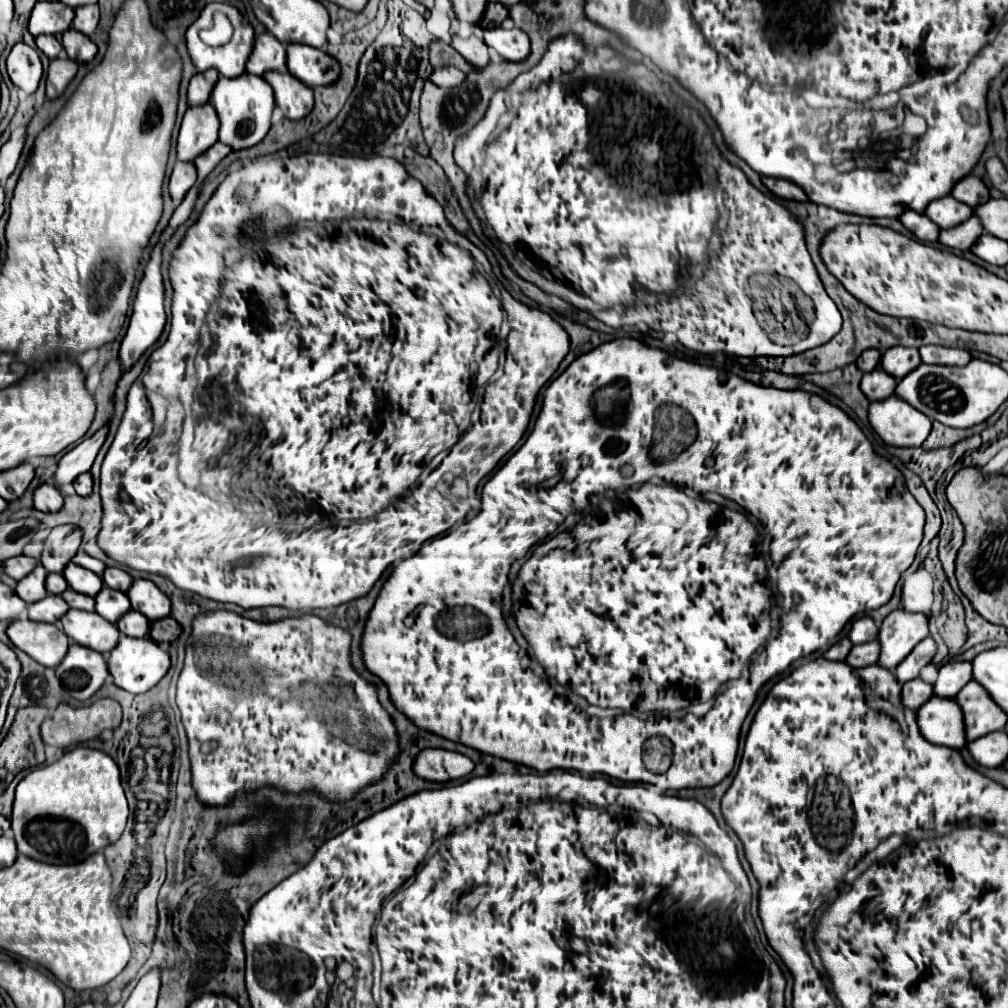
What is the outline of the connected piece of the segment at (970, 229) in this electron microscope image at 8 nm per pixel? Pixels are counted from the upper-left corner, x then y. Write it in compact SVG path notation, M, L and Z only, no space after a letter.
M971 216L969 220L965 220L963 224L959 224L955 228L941 230L939 242L953 250L969 250L983 232L985 232L985 228L983 228L981 220L977 216Z

